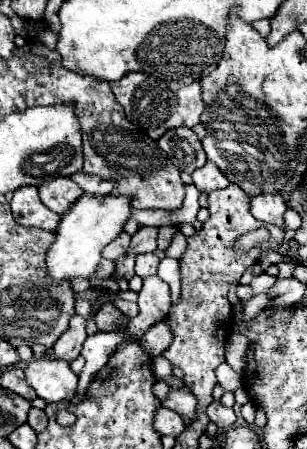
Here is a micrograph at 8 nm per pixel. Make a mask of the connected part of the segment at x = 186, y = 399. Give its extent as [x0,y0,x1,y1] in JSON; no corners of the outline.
[162,388,196,420]

